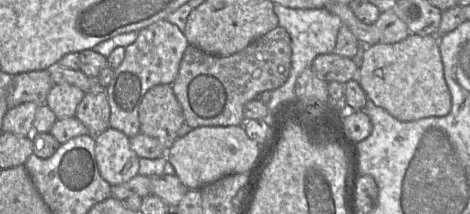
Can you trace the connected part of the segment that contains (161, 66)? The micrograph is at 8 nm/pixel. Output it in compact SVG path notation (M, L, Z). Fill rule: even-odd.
M165 19L138 31L136 40L125 48L124 59L113 71L112 80L106 88L110 106L110 128L123 132L129 138L140 133L138 109L144 94L159 84L172 85L188 45L187 39L178 27Z

